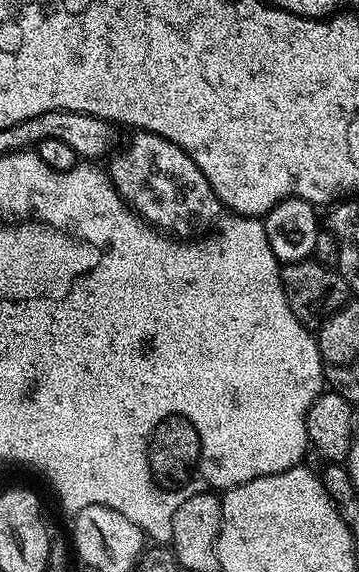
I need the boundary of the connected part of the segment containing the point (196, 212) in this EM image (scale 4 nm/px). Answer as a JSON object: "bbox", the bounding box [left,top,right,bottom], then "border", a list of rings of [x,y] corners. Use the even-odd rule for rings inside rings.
{"bbox":[106,130,221,232],"border":[[[136,130],[133,135],[132,143],[121,145],[111,155],[112,163],[106,166],[106,173],[121,198],[145,222],[161,232],[173,232],[183,226],[204,226],[212,221],[215,223],[221,217],[220,197],[190,155],[178,148],[178,144],[148,130]]]}

